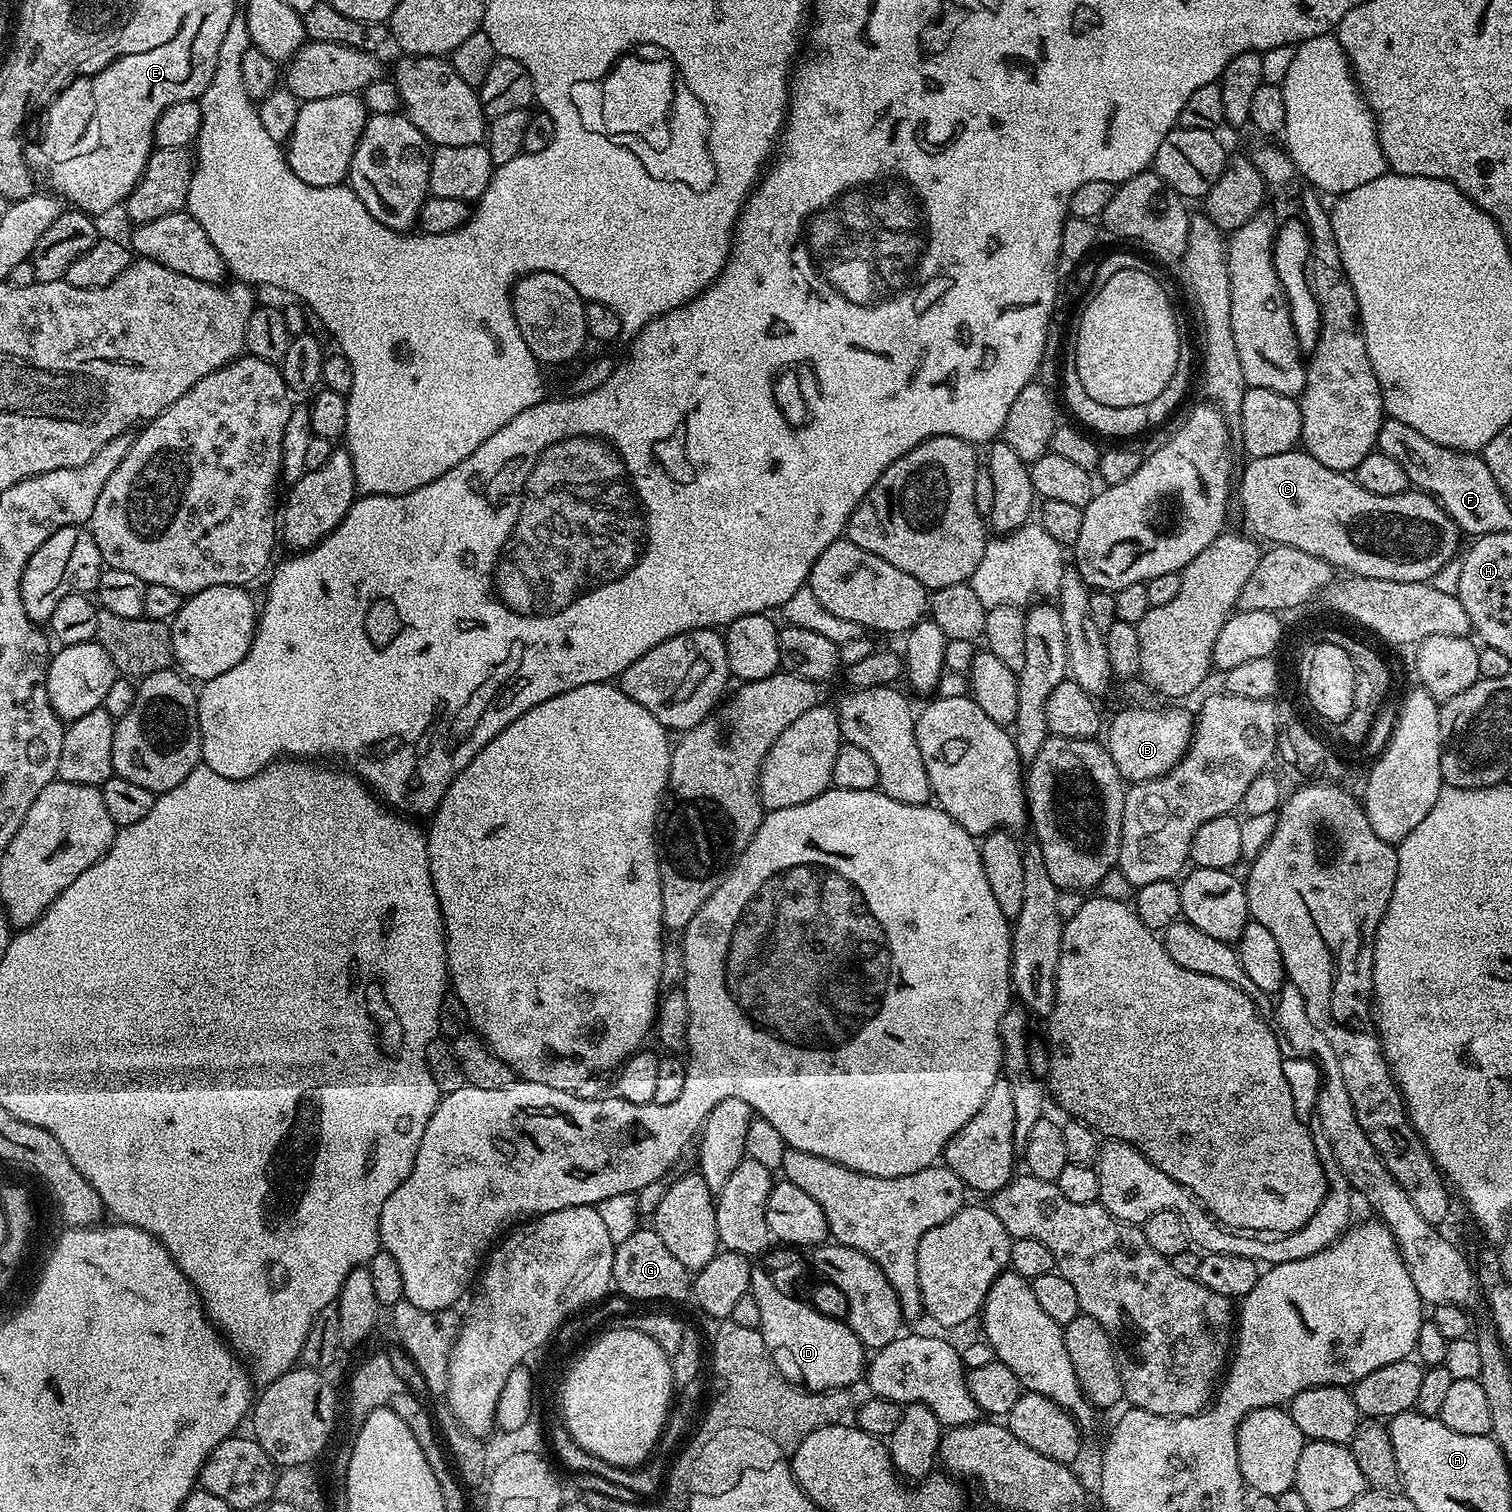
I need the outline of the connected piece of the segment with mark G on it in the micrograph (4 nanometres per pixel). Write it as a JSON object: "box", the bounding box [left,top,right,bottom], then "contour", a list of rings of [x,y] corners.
{"box":[612,1227,693,1301],"contour":[[[637,1227],[625,1241],[616,1245],[612,1282],[615,1291],[629,1301],[635,1300],[684,1300],[689,1299],[693,1277],[690,1269],[682,1266],[669,1248],[658,1238],[655,1228]]]}

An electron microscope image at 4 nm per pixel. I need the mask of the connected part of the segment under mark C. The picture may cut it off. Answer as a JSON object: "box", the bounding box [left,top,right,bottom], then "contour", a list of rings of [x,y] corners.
{"box":[1240,450,1460,582],"contour":[[[1303,450],[1247,462],[1240,476],[1240,508],[1261,541],[1306,550],[1361,580],[1428,582],[1456,556],[1460,529],[1439,502],[1422,491],[1370,494],[1351,475],[1322,466]]]}

